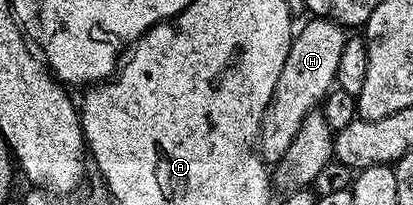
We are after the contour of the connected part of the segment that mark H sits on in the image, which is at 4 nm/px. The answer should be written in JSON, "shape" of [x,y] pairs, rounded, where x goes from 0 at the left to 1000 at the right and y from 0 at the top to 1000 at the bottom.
{"shape":[[[772,88],[748,102],[729,156],[724,141],[709,171],[702,263],[692,263],[692,322],[683,322],[683,361],[673,361],[673,420],[663,420],[659,493],[634,576],[625,737],[651,810],[676,805],[685,780],[692,732],[702,732],[702,693],[722,673],[731,595],[782,512],[814,400],[818,298],[828,283],[838,190],[835,122]]]}

